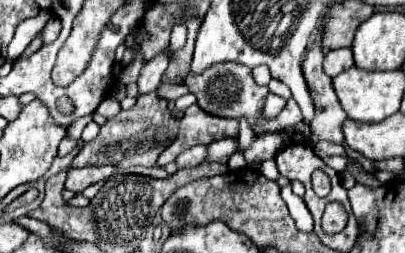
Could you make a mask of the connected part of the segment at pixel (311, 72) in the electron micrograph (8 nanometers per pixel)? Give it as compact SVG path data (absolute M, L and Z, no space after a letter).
M316 40L302 64L302 74L316 102L316 118L312 118L310 128L312 128L312 134L318 136L318 140L330 140L330 142L342 144L344 142L342 122L348 116L336 98L336 92L332 88L332 78L328 78L322 70L322 58L324 58L322 46Z

